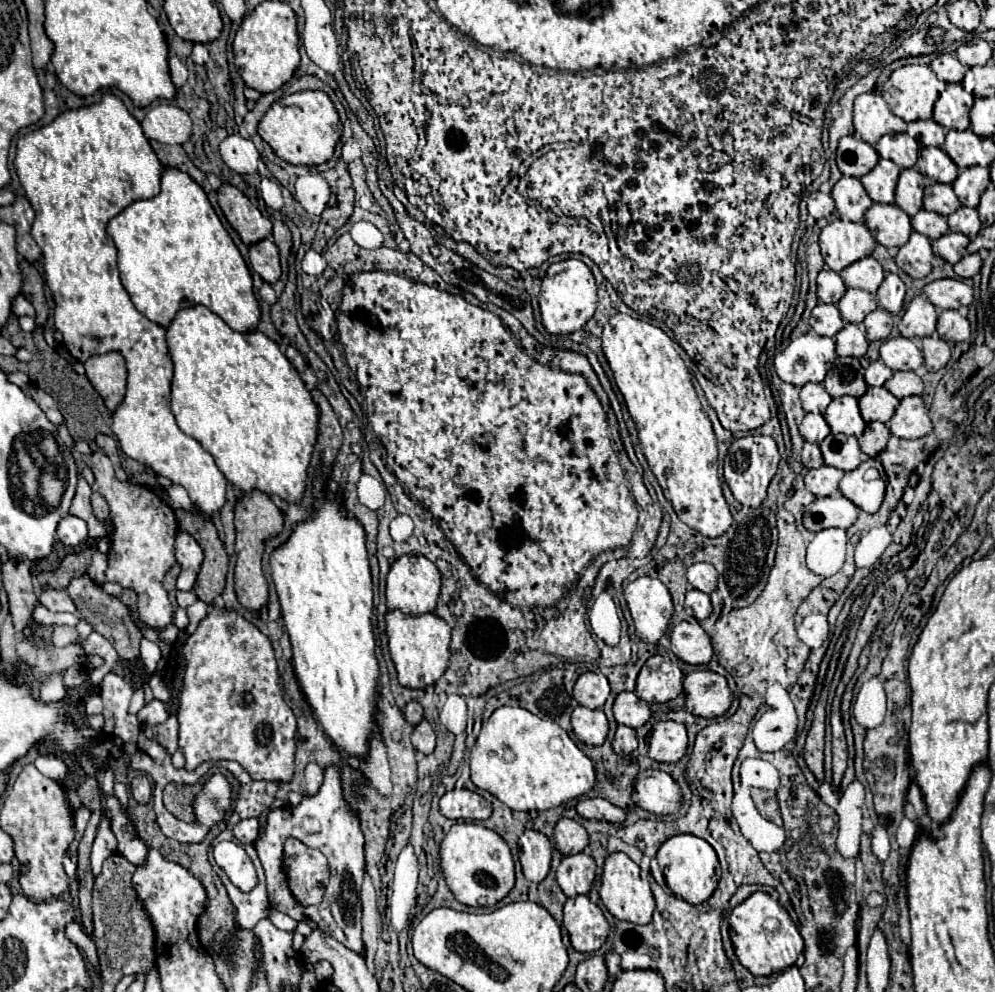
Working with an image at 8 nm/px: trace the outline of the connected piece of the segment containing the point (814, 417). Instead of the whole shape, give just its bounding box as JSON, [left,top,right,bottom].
[799,414,831,444]

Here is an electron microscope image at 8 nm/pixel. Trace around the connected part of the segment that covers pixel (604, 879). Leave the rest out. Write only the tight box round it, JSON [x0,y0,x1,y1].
[599,854,655,924]

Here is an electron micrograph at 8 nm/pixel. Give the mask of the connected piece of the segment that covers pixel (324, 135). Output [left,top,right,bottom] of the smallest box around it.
[257,90,341,166]

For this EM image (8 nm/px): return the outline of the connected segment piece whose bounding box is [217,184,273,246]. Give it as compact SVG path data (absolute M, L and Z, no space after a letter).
M223 184L217 192L217 202L227 218L227 222L235 228L235 232L241 236L245 246L257 244L271 236L273 226L271 222L255 208L249 198L233 188L231 184Z

